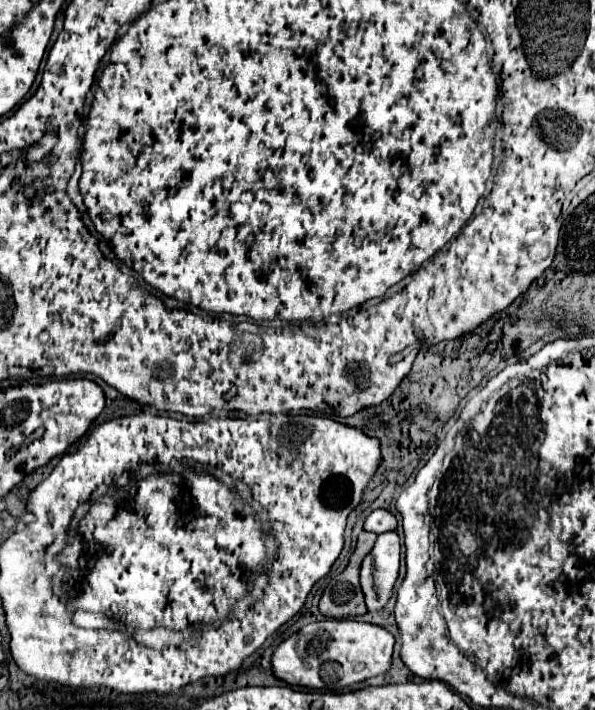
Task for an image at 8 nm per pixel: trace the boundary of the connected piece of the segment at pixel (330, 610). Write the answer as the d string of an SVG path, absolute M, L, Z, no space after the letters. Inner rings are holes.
M369 532L359 534L357 548L355 548L347 568L339 576L331 578L331 582L327 584L327 588L321 596L319 610L323 616L355 618L355 616L367 614L365 596L361 590L361 582L359 582L359 570L361 570L361 562L365 558L365 554L369 554L369 550L373 548L375 538L377 536L369 534Z

